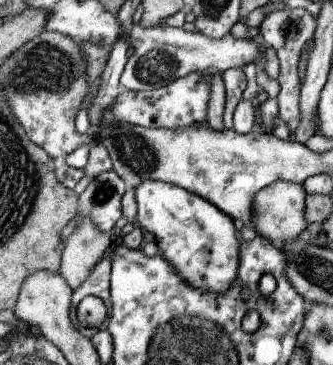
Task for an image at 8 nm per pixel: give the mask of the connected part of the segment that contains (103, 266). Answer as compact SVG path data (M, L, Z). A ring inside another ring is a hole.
M110 250L102 260L96 264L96 266L92 269L92 272L88 274L86 280L79 284L77 289L71 291L71 307L68 312L68 316L70 316L70 324L72 324L72 328L76 328L84 338L91 338L93 334L100 331L98 327L83 327L77 321L76 309L77 304L84 298L84 296L92 295L96 296L96 298L100 298L102 302L104 302L104 306L108 308L108 304L110 304L110 300L108 300L108 289L109 289L109 274L110 274Z

